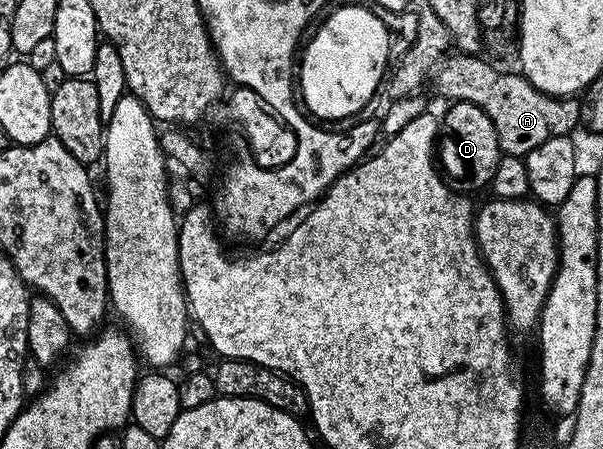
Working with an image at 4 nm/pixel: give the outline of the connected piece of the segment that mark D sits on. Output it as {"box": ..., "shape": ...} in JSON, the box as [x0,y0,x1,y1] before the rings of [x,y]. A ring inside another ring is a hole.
{"box":[437,102,501,192],"shape":[[[451,102],[448,110],[441,114],[441,125],[437,139],[437,162],[448,186],[456,192],[471,192],[488,185],[497,172],[501,157],[497,132],[493,120],[472,102]]]}

